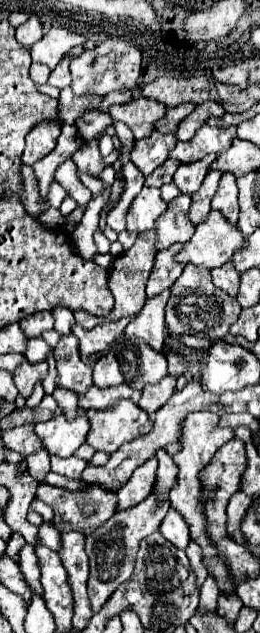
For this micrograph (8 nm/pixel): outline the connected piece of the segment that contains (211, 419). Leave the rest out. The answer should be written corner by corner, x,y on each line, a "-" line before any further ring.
196,411
196,413
186,413
184,421
182,421
182,431
180,431
180,439
178,443
182,445
182,449
178,453
172,455
176,467
178,467
178,477
174,487
170,489
170,503
172,507
186,519
186,523
190,525
190,537
202,547
202,557
204,557
204,565
208,569
208,573
214,575
214,579
218,581
218,587
222,593
234,593
234,589
230,589
230,585
226,585
226,565
222,565
222,561
218,561
218,551
212,547
208,535
206,535
206,515
202,511
202,503
200,503
200,483
198,483
198,471
210,463
210,459
214,457
214,453
234,437
230,427
220,427
218,425
220,417
218,413
212,411

